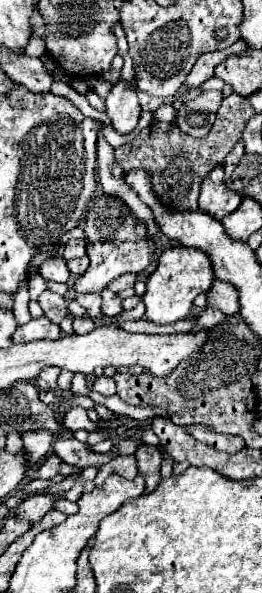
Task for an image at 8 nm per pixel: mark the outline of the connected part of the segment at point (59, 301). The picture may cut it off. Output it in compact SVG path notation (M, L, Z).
M44 291L38 297L38 303L44 309L44 317L50 319L56 325L68 315L68 303L66 303L66 299L62 295L56 295L52 291Z

